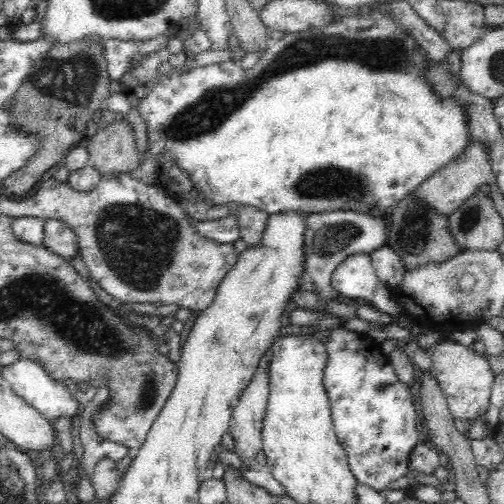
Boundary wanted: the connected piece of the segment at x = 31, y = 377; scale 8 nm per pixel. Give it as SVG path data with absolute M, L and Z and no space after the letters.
M19 358L10 364L10 366L4 366L1 377L7 380L11 389L20 398L24 399L31 407L34 407L42 416L50 421L60 418L60 416L73 417L79 408L78 401L73 396L73 388L54 381L40 364L30 359Z

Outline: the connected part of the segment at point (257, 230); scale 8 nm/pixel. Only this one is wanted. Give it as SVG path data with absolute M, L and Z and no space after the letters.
M226 204L229 213L234 213L240 226L240 238L248 247L256 247L261 244L264 232L268 225L269 214L258 210L256 206L248 204Z

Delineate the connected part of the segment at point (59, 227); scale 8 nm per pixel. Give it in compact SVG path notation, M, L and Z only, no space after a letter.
M56 218L46 220L44 224L44 238L42 244L50 251L67 260L77 254L78 237L76 233Z

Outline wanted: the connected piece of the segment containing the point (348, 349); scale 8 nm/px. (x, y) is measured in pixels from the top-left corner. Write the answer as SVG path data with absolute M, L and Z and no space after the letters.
M332 329L325 345L328 360L326 360L324 388L330 401L333 427L348 457L350 470L354 473L358 484L385 493L388 484L400 480L411 470L410 454L421 441L418 431L419 415L410 389L404 381L398 379L397 373L388 362L388 357L381 352L380 343L373 341L367 334Z

